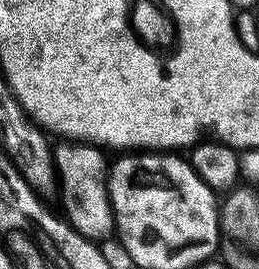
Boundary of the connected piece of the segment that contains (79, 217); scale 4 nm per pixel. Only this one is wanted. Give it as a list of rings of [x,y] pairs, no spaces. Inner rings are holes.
[[[59,145],[55,147],[53,156],[57,172],[57,195],[63,198],[63,211],[66,222],[86,239],[112,238],[115,231],[115,215],[111,211],[111,195],[107,192],[107,176],[109,159],[106,159],[100,148],[90,145]]]

